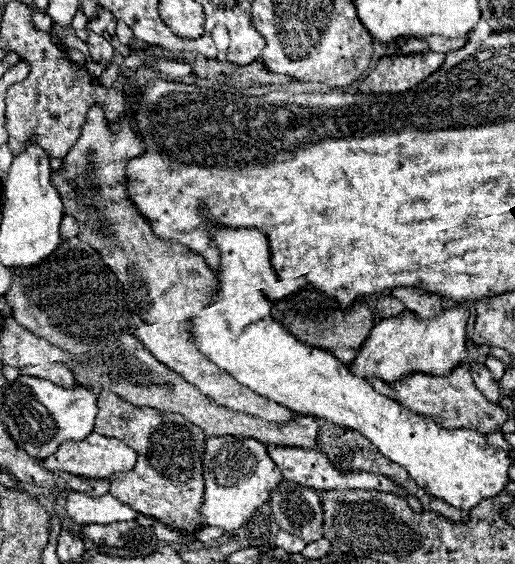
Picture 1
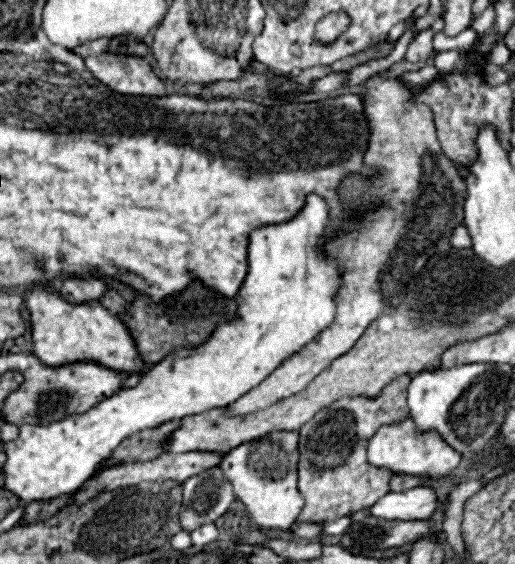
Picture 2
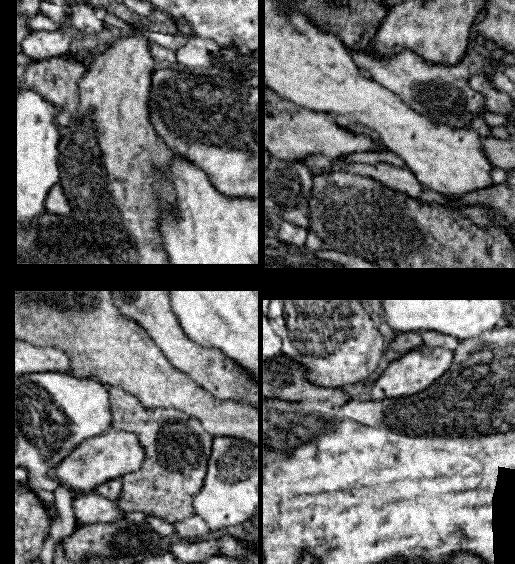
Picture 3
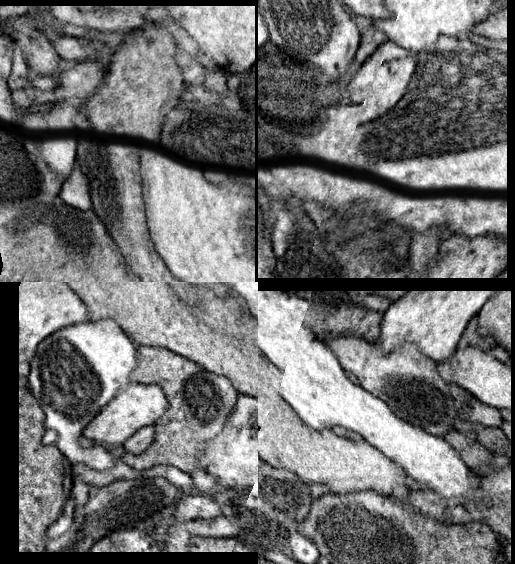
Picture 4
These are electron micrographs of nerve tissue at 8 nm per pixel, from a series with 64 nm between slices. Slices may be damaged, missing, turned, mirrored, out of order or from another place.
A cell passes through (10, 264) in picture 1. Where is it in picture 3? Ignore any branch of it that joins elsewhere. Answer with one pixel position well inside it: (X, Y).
(28, 146)

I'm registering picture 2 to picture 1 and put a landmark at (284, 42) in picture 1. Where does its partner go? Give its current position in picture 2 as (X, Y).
(237, 47)

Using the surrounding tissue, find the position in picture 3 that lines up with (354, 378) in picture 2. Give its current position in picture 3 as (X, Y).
(166, 392)

